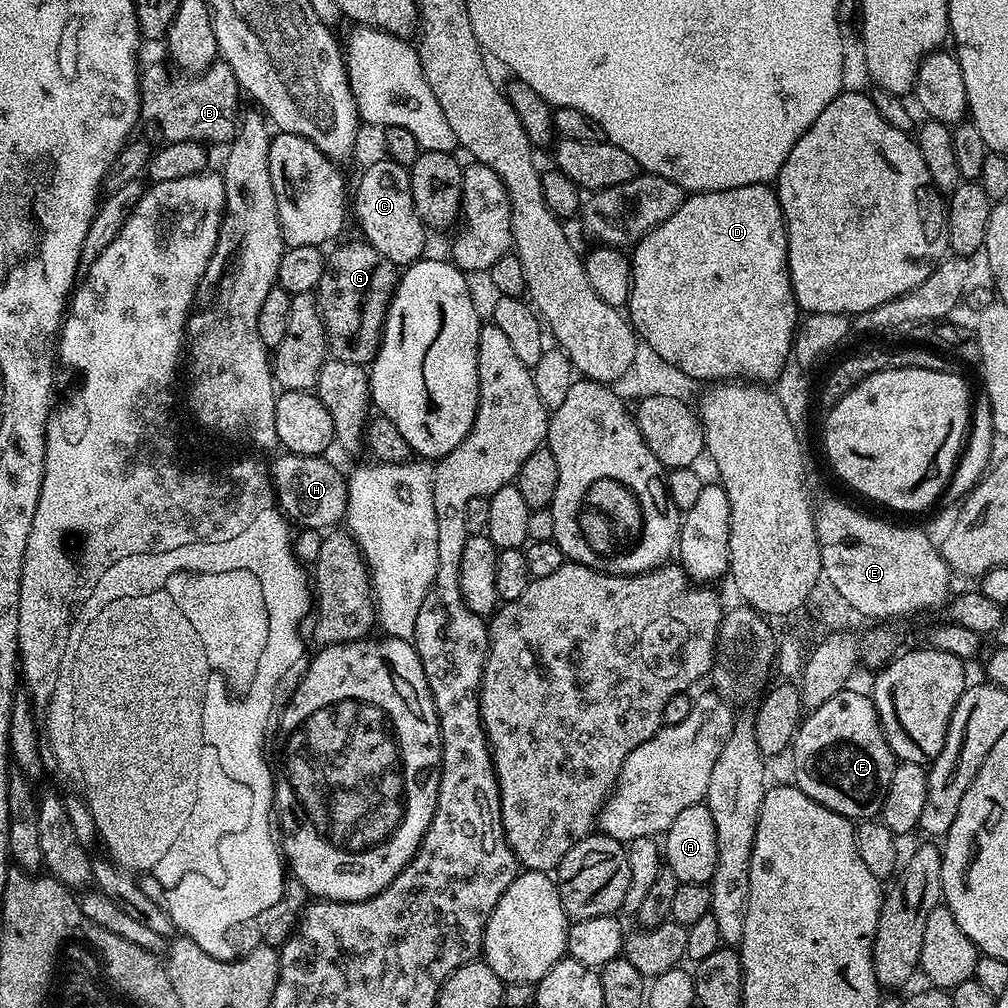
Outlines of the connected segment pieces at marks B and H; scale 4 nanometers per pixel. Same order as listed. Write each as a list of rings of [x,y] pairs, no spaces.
[[[148,46],[139,53],[138,60],[142,65],[140,68],[140,120],[156,124],[156,128],[165,137],[167,143],[174,144],[176,142],[186,142],[187,140],[199,140],[205,146],[211,144],[227,145],[236,137],[236,129],[238,127],[238,117],[241,115],[240,99],[242,93],[240,84],[234,78],[234,70],[230,70],[230,66],[223,62],[217,62],[212,67],[193,75],[191,78],[184,78],[181,84],[175,84],[168,77],[168,72],[164,69],[166,65],[166,56],[163,51],[160,52],[156,46]]]
[[[284,452],[270,464],[276,503],[285,517],[301,529],[332,530],[339,525],[336,524],[339,520],[341,523],[348,515],[348,482],[345,473],[340,473],[328,459],[327,455],[303,456]]]

